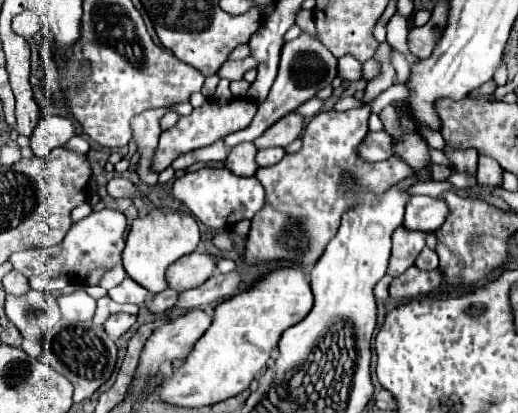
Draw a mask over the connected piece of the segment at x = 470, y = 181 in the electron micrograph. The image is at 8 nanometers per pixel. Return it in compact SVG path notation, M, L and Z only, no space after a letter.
M452 172L452 174L446 179L446 182L452 184L457 188L471 188L476 184L476 177L468 174L461 174Z

